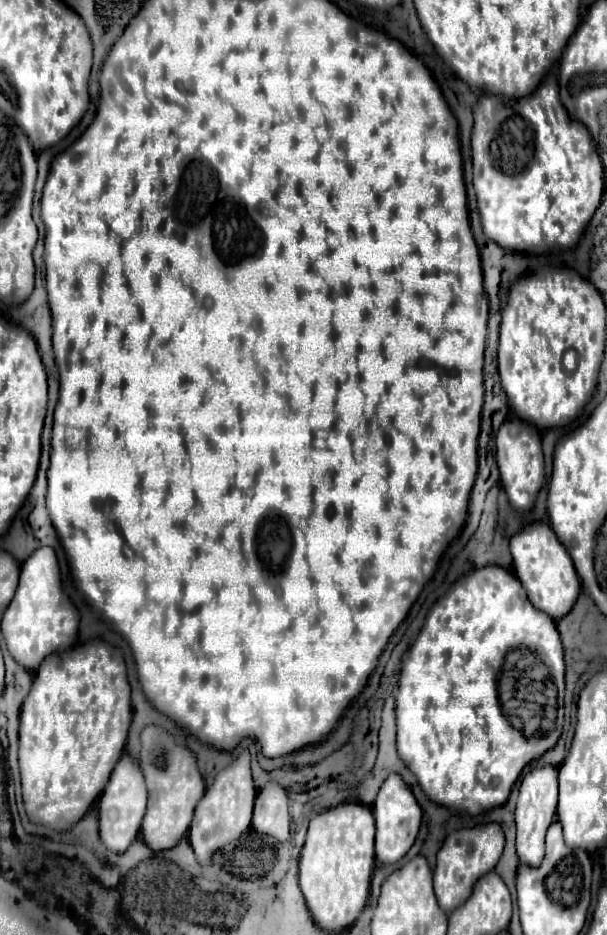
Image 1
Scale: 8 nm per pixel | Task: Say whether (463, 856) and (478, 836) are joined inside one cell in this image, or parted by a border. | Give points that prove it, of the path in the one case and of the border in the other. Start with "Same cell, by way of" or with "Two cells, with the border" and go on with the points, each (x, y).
Same cell, by way of (467, 843)

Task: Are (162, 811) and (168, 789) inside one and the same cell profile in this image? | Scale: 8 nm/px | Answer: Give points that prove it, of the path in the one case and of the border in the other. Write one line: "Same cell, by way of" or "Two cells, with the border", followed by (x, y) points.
Same cell, by way of (170, 801)

